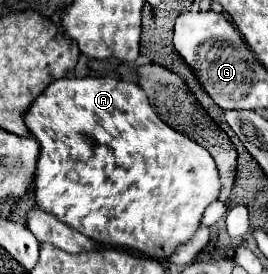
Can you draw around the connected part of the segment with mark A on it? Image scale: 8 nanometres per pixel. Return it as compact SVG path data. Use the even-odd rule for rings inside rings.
M84 77L84 78L60 78L56 82L52 82L30 106L30 110L24 116L32 136L38 140L40 144L40 158L38 158L38 166L36 166L36 180L34 180L34 196L36 196L36 206L44 212L54 214L58 220L62 220L64 224L76 228L78 232L86 234L88 238L92 238L94 242L102 244L102 246L112 246L112 248L130 248L130 250L138 250L150 258L168 258L180 244L188 242L196 228L200 226L202 220L202 212L206 210L206 206L214 200L218 200L218 192L220 192L220 180L218 180L218 170L214 164L214 158L208 154L206 148L202 148L200 144L192 142L190 138L182 136L180 132L172 130L170 126L166 126L152 110L144 90L134 84L134 82L124 82L124 80L114 80L112 77Z

